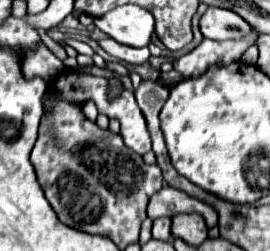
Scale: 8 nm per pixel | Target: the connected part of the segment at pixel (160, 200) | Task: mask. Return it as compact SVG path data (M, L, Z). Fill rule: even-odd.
M164 185L160 189L160 193L150 197L146 213L150 219L162 217L162 215L172 217L176 213L200 213L204 217L208 229L212 229L218 221L218 213L212 207L208 207L204 201L198 201L198 199L186 195L184 191L176 191L174 187L168 187L168 185Z

